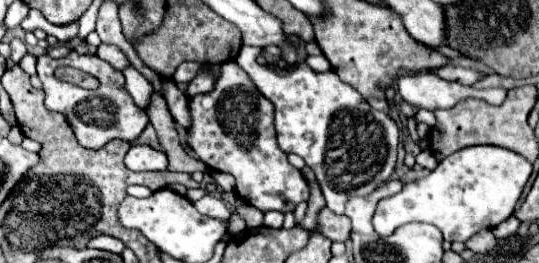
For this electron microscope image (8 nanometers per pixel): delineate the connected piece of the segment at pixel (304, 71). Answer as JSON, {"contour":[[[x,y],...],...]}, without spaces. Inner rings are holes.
{"contour":[[[242,46],[236,62],[274,104],[278,146],[306,160],[332,212],[344,214],[350,196],[366,196],[390,178],[396,166],[400,138],[396,122],[388,114],[372,110],[372,106],[352,86],[344,84],[336,72],[314,72],[308,64],[298,62],[290,74],[280,76],[256,62],[252,46]]]}

